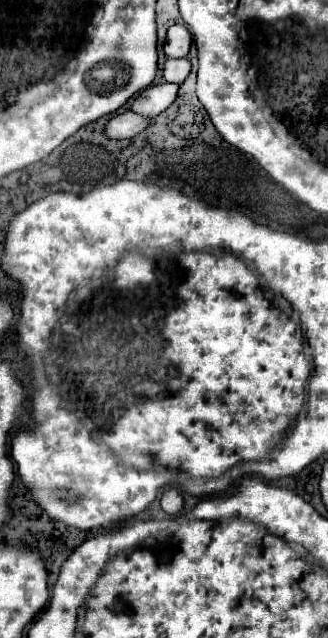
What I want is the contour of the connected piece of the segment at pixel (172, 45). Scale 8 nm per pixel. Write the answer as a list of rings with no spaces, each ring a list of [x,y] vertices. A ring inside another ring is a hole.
[[[172,25],[172,27],[168,29],[168,35],[166,35],[164,53],[166,53],[166,57],[182,59],[182,57],[188,55],[190,43],[192,43],[192,37],[190,37],[188,29],[186,29],[184,25]]]

